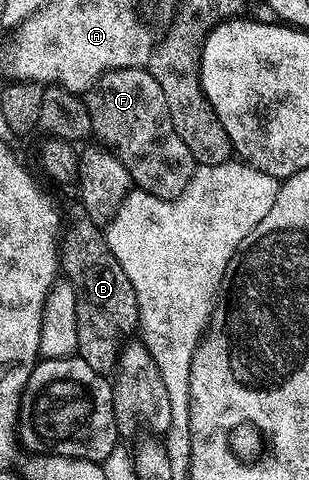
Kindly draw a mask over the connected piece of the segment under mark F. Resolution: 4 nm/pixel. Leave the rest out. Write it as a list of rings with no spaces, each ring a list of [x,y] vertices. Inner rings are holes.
[[[125,68],[106,72],[90,89],[85,102],[92,118],[91,133],[95,137],[98,135],[102,139],[99,141],[118,157],[118,161],[128,170],[131,181],[141,191],[161,200],[175,200],[186,189],[196,165],[188,146],[184,146],[180,134],[176,134],[176,126],[172,126],[172,114],[168,114],[168,101],[164,99],[164,90],[160,90],[160,82],[152,78],[149,70]]]

